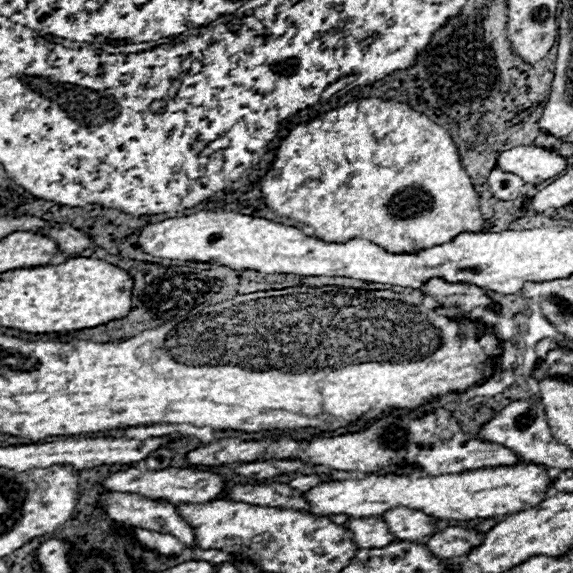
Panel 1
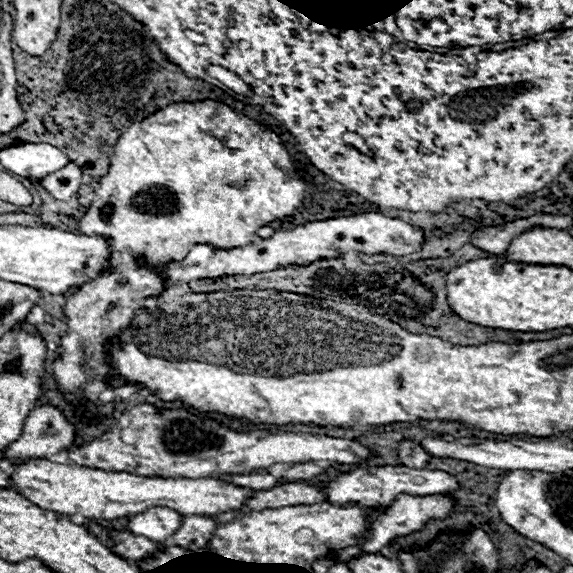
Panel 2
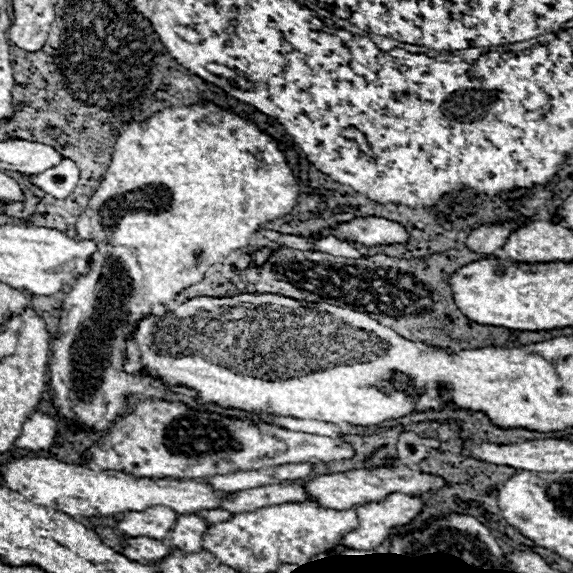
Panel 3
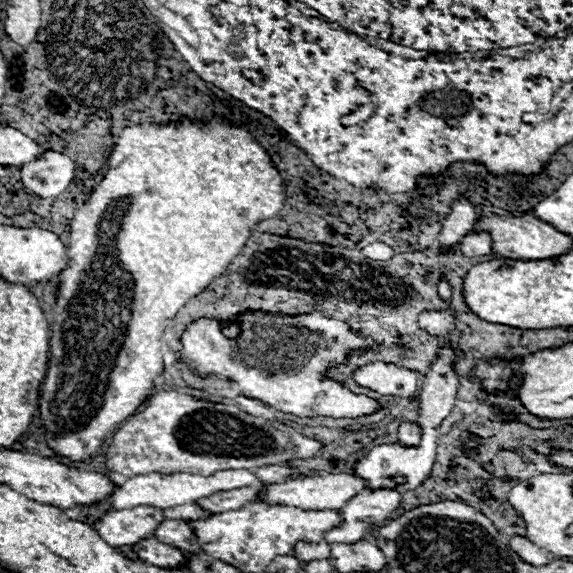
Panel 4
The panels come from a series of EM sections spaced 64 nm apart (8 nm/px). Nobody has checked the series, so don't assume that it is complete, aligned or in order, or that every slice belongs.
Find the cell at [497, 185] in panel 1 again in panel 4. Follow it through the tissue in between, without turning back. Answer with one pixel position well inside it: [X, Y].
[50, 175]

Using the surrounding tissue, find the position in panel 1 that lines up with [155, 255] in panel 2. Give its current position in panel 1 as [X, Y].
[417, 255]

